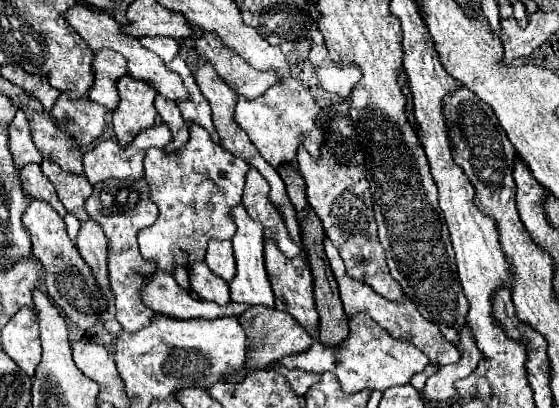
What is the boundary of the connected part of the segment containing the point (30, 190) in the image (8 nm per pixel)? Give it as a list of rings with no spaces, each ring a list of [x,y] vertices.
[[[36,163],[24,165],[22,171],[20,171],[20,179],[22,179],[24,191],[26,191],[32,199],[40,199],[40,201],[50,203],[50,205],[58,211],[60,217],[66,215],[64,205],[60,203],[54,187],[52,187],[52,183],[46,179],[46,175],[44,175],[42,169],[40,169],[40,165],[36,165]]]

